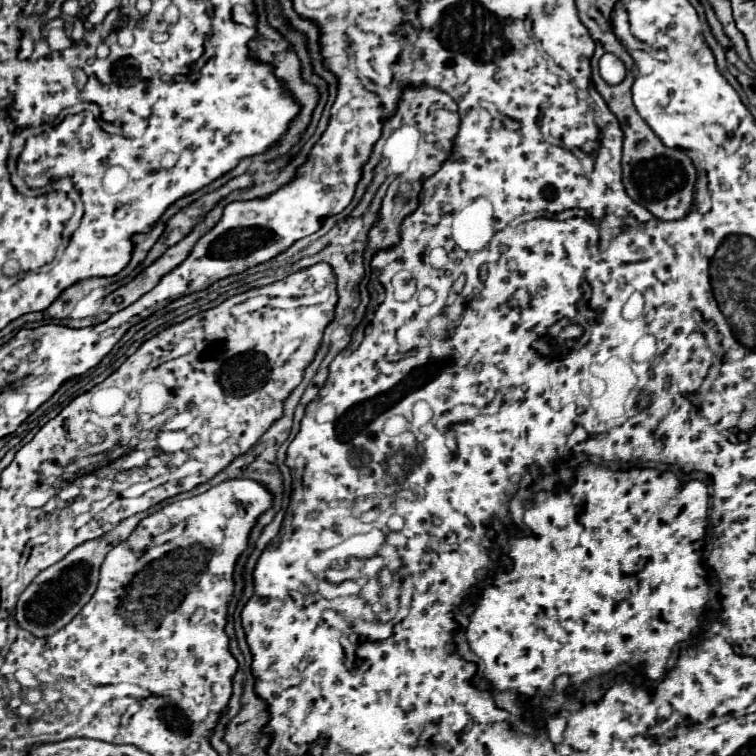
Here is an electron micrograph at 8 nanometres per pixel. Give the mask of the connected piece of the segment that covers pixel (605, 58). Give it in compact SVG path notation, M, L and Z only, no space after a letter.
M604 53L600 57L600 75L602 79L608 83L608 85L618 85L624 75L626 75L626 69L624 69L624 63L612 55L612 53Z

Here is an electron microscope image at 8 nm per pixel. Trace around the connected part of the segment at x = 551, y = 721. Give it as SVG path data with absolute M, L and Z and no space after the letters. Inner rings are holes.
M549 717L546 719L546 723L549 740L552 743L562 742L563 733L567 726L567 719L565 717Z

